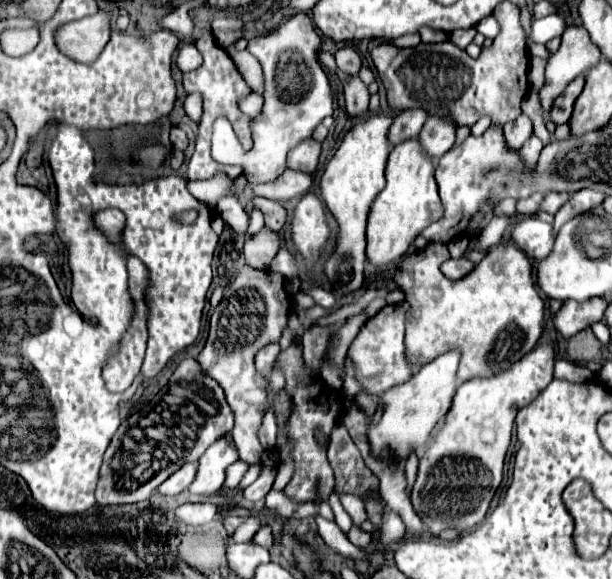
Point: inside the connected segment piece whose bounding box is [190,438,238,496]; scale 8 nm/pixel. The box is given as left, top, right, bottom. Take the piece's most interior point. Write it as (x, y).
(211, 474)

